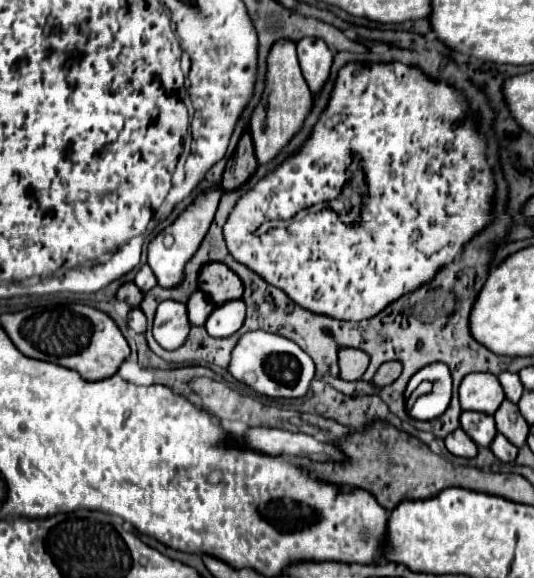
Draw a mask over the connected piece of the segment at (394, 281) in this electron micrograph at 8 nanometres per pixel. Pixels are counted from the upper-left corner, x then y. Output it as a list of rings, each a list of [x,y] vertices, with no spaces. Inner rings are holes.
[[[402,62],[372,64],[366,68],[364,66],[360,68],[358,64],[346,64],[338,74],[330,104],[322,116],[340,116],[340,118],[330,118],[328,124],[318,122],[314,126],[312,138],[296,156],[288,158],[282,166],[278,166],[274,172],[270,172],[266,178],[262,178],[248,194],[244,194],[236,202],[236,206],[228,218],[228,224],[224,226],[224,238],[226,238],[226,244],[232,252],[232,256],[236,256],[236,260],[242,260],[242,264],[246,264],[248,268],[254,268],[256,274],[264,276],[264,280],[268,280],[268,284],[284,290],[296,304],[300,304],[316,314],[328,314],[328,316],[340,318],[340,320],[364,320],[364,318],[380,312],[380,308],[386,308],[388,302],[400,298],[404,292],[410,292],[412,288],[418,288],[420,284],[426,284],[428,280],[432,280],[436,270],[442,268],[444,264],[452,262],[454,256],[460,252],[462,244],[466,244],[476,232],[480,232],[480,228],[484,228],[490,222],[490,202],[492,202],[492,194],[494,194],[492,170],[486,162],[484,140],[476,132],[474,116],[472,116],[464,96],[450,86],[432,82],[422,70],[402,64]],[[352,102],[356,102],[356,124],[344,124],[344,120],[340,120],[340,118],[346,112],[352,112],[352,108],[354,108]],[[354,152],[360,156],[364,180],[370,180],[370,184],[366,184],[368,200],[360,210],[354,210],[352,204],[348,202],[348,204],[344,204],[342,212],[336,212],[334,208],[330,208],[326,204],[332,198],[340,196],[340,192],[348,180],[348,164],[350,164],[350,158]]]

